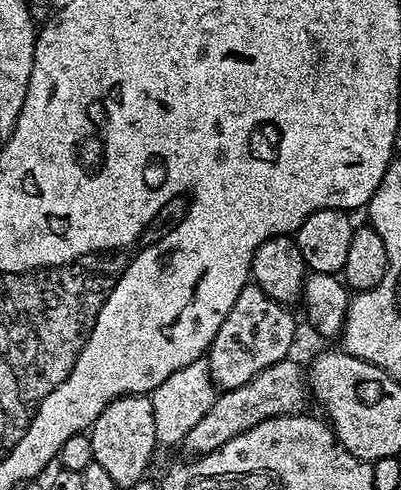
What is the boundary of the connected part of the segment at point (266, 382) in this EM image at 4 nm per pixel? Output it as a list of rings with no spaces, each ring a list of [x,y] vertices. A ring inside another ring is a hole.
[[[288,358],[274,363],[273,366],[257,373],[245,386],[226,389],[214,397],[213,406],[186,434],[181,445],[182,449],[186,450],[190,457],[195,458],[219,449],[221,445],[232,441],[245,430],[251,430],[262,421],[300,413],[304,409],[302,406],[305,398],[309,396],[309,385],[304,367],[300,367],[294,360]]]

